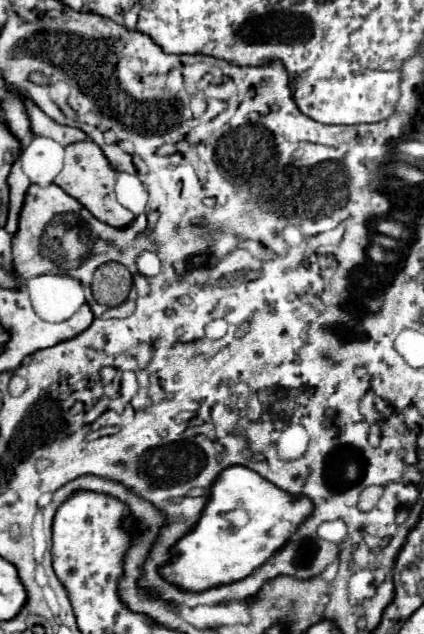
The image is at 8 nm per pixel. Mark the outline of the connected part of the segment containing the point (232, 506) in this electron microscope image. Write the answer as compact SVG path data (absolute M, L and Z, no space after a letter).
M230 466L212 484L210 500L202 512L200 522L174 546L172 560L160 570L160 574L168 582L180 586L182 590L196 590L196 592L242 580L248 574L252 574L258 566L262 566L276 550L280 550L312 512L314 512L314 504L310 498L292 496L282 488L274 486L272 482L264 480L260 474L252 472L250 468Z

